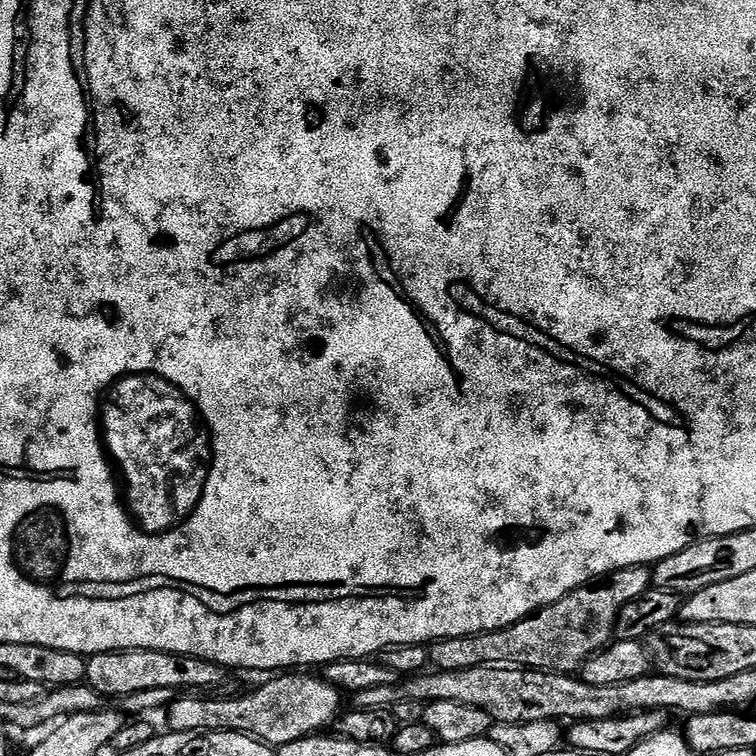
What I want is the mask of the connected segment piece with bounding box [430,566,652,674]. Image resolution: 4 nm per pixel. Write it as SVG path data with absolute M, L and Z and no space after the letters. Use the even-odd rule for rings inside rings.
M619 568L599 582L575 588L570 595L540 612L497 632L438 640L430 648L430 664L442 672L489 666L515 666L537 672L576 674L584 663L613 643L618 616L634 598L652 588L652 568Z

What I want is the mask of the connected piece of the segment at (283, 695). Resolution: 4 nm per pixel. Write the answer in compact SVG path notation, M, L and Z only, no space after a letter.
M280 674L269 684L248 692L245 696L232 696L229 700L203 700L200 694L184 694L181 698L173 699L167 705L168 732L237 732L243 736L253 736L256 740L271 746L273 749L280 749L283 744L298 742L308 736L315 736L323 733L327 724L335 725L341 715L340 699L342 693L339 688L329 684L327 680L316 674Z

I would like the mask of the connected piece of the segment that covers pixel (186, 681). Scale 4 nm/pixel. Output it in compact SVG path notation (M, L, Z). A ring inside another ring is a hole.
M134 650L133 652L103 652L87 657L88 687L100 693L101 697L123 698L138 694L142 690L204 690L216 688L226 676L225 669L214 662L206 662L193 656L176 656L173 652Z

